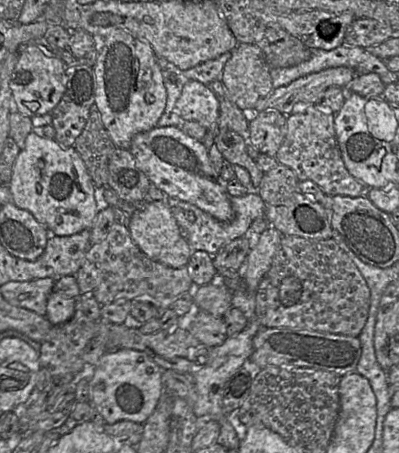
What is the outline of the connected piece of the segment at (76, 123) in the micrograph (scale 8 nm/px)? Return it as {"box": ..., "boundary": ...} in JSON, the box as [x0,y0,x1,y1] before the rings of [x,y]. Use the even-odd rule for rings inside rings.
{"box":[52,94,90,147],"boundary":[[[64,94],[52,114],[57,141],[65,147],[75,147],[88,120],[90,107],[80,105]]]}

